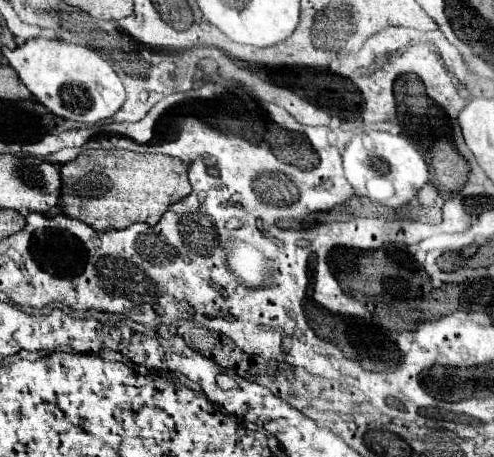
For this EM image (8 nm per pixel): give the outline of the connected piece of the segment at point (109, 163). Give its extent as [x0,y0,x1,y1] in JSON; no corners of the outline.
[59,148,191,232]

